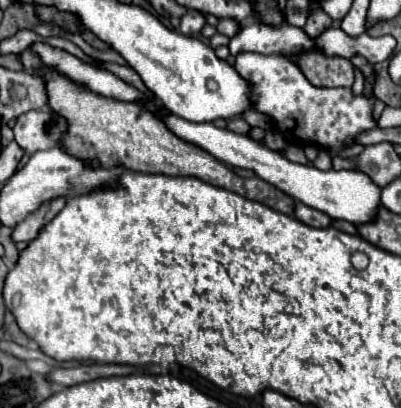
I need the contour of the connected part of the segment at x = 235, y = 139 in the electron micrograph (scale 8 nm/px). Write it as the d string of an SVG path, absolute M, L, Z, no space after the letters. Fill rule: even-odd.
M174 114L166 116L164 122L178 138L204 148L206 152L210 152L214 158L222 160L224 164L254 170L262 180L280 188L288 196L300 200L302 204L328 214L334 220L346 220L354 226L362 226L364 222L372 222L372 218L376 218L376 214L380 210L382 188L376 186L376 182L372 182L372 178L368 178L368 174L364 174L360 170L334 170L334 168L330 168L324 172L324 170L318 170L314 166L294 164L294 162L286 160L282 154L278 154L266 146L260 146L258 142L254 142L248 136L216 128L214 124L208 124L208 122L194 124L194 122L188 122L184 118L178 118Z

